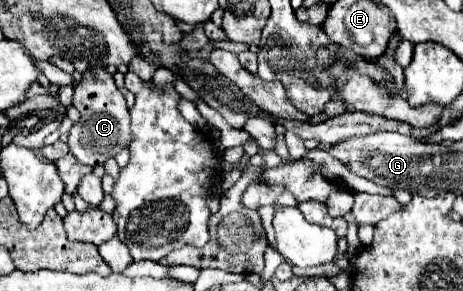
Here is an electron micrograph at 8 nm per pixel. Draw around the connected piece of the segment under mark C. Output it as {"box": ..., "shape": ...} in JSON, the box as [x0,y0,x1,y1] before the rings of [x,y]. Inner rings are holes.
{"box":[69,69,131,165],"shape":[[[87,69],[83,73],[83,79],[75,87],[73,95],[73,107],[79,109],[81,117],[73,127],[69,129],[69,151],[71,155],[83,163],[83,165],[103,165],[105,159],[115,157],[121,149],[127,147],[131,141],[131,129],[129,129],[129,111],[125,105],[123,93],[117,89],[113,77],[103,69]]]}

